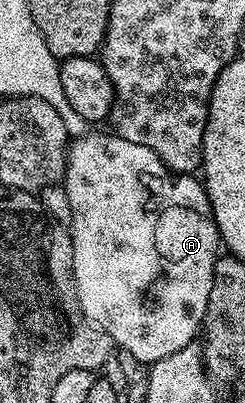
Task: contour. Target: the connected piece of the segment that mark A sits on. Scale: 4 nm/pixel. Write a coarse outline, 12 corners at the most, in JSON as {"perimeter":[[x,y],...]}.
{"perimeter":[[68,147],[80,307],[151,364],[197,341],[221,249],[199,177]]}

